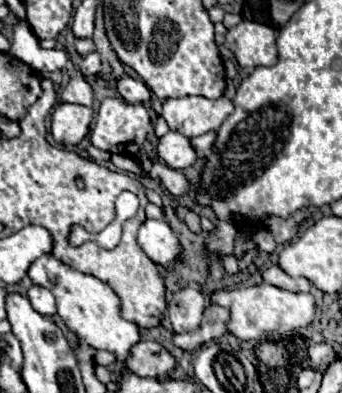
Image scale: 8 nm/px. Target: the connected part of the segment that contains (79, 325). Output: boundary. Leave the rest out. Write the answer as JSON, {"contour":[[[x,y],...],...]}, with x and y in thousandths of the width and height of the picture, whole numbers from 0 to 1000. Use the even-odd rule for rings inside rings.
{"contour":[[[126,646],[120,656],[108,656],[85,677],[85,707],[96,712],[96,723],[137,733],[161,753],[167,799],[196,819],[225,860],[237,860],[278,891],[319,891],[342,901],[342,916],[365,921],[371,896],[412,860],[412,835],[354,804],[354,763],[319,723],[208,682],[202,672],[167,662],[155,646]]]}

